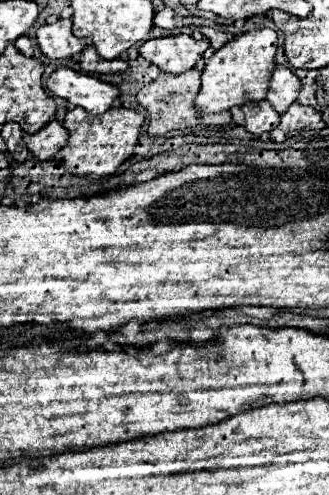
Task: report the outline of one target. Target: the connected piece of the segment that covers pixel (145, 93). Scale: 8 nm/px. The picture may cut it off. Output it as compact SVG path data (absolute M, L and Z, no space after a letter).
M190 69L184 71L180 75L172 75L172 73L160 73L156 81L144 85L136 99L138 103L148 111L150 115L150 123L148 123L148 133L150 135L166 135L168 131L182 131L188 127L196 127L196 125L226 125L232 121L230 113L216 113L216 115L202 115L198 113L198 109L194 107L194 97L200 91L200 71Z

